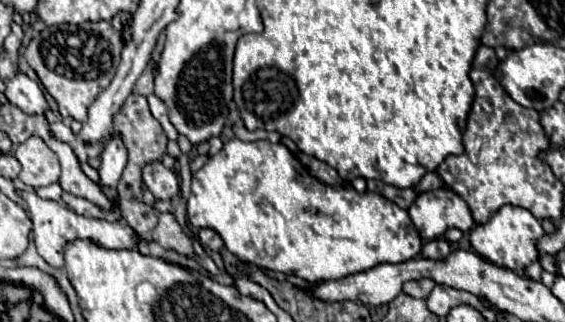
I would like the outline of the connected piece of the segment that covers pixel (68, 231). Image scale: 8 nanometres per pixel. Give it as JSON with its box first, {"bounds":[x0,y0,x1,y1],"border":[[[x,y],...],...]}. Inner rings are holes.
{"bounds":[18,190,140,270],"border":[[[18,190],[18,196],[26,202],[30,218],[34,222],[34,242],[38,246],[38,252],[54,268],[64,270],[64,264],[66,264],[64,262],[64,246],[66,246],[66,242],[72,242],[76,238],[78,240],[92,240],[92,242],[96,242],[108,250],[134,250],[140,242],[138,234],[130,228],[130,224],[126,220],[108,222],[102,218],[86,218],[86,216],[80,216],[80,214],[72,212],[70,208],[66,208],[66,204],[42,200],[36,192]]]}

